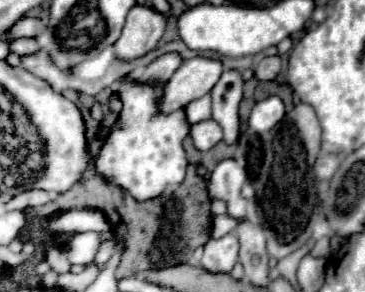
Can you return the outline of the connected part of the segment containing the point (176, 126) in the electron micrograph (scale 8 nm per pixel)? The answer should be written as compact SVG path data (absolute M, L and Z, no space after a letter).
M121 78L117 90L123 100L123 110L119 114L119 122L95 158L95 168L99 176L129 190L135 200L157 198L167 186L177 186L185 178L189 162L185 158L183 140L189 134L189 122L185 120L183 110L167 116L157 110L161 86L153 88L147 84L137 84L129 78Z

